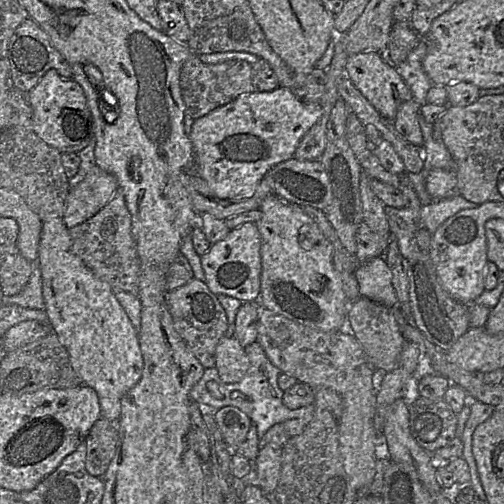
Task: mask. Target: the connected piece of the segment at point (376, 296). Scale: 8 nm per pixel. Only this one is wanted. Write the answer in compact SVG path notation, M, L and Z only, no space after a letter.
M383 257L360 263L354 271L361 297L392 308L398 302L392 274Z

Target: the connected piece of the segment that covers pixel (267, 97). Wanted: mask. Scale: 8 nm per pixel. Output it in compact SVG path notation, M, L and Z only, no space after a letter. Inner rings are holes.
M280 85L271 91L241 94L206 115L194 119L189 138L193 145L196 173L207 182L218 198L250 197L259 181L274 165L294 157L302 137L321 115L319 102L302 102L290 89Z

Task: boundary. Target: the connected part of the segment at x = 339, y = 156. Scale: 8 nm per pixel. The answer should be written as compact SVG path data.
M338 99L331 111L326 134L326 146L319 161L324 166L332 187L332 201L325 214L333 226L343 248L352 255L356 253L355 235L363 223L363 209L360 196L362 168L349 146L346 136L346 119L349 109L342 99Z

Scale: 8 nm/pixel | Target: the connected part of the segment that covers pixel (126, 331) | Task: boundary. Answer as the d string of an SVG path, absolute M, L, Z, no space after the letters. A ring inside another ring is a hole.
M62 218L42 221L36 262L41 273L44 309L49 318L51 332L57 335L67 350L71 365L82 383L96 392L101 416L116 425L120 418L122 396L138 383L142 375L143 358L138 332L116 299L110 285L96 277L73 253L69 229Z

